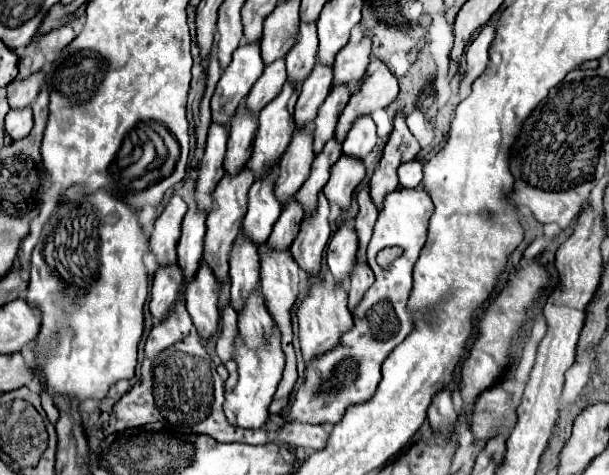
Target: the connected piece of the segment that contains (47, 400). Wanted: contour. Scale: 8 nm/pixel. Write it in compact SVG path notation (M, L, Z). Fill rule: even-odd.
M41 392L41 404L43 404L43 410L45 410L49 422L57 422L57 418L59 418L59 410L57 410L53 398L55 396L49 394L49 392Z

